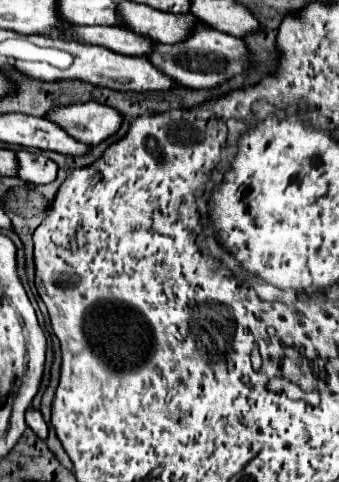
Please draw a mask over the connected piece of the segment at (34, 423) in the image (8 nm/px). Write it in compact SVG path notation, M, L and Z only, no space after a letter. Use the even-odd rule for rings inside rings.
M30 408L30 410L26 412L26 424L28 424L42 440L48 438L48 426L46 426L46 422L44 422L44 418L42 418L40 412L36 412L36 410Z

